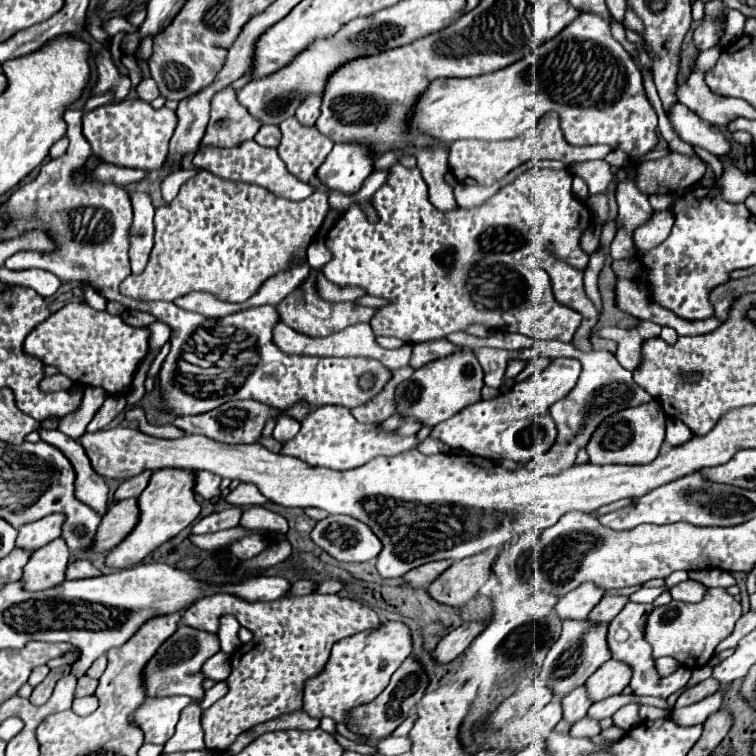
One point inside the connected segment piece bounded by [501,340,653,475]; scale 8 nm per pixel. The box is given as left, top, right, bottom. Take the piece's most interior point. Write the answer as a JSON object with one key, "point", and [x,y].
{"point":[604,388]}

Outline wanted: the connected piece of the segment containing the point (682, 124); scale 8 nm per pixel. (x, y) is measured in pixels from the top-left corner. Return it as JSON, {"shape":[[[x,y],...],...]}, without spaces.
{"shape":[[[677,103],[669,111],[669,121],[673,123],[675,131],[681,135],[683,141],[691,145],[699,145],[713,155],[731,153],[731,147],[733,147],[731,141],[715,125],[709,125],[707,121],[699,119],[693,111],[685,109],[681,103]]]}

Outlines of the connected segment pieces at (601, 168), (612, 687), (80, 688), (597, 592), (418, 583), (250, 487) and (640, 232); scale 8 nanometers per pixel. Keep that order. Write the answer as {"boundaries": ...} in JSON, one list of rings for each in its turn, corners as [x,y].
{"boundaries":[[[[589,161],[589,163],[569,165],[569,171],[573,175],[583,177],[583,181],[589,185],[589,197],[597,195],[597,193],[603,193],[613,179],[611,167],[605,161]]],[[[605,661],[589,679],[587,679],[587,691],[593,701],[601,701],[605,697],[611,697],[615,693],[621,693],[629,681],[631,681],[631,669],[625,663],[619,661]]],[[[81,677],[81,679],[77,681],[77,691],[75,691],[75,695],[77,695],[77,697],[93,695],[95,689],[97,689],[97,681],[95,681],[95,679],[91,679],[91,677]]],[[[585,583],[561,597],[555,605],[555,611],[561,619],[585,619],[603,595],[605,589],[597,589],[597,585]]],[[[433,561],[433,563],[429,563],[429,565],[421,565],[421,567],[417,567],[417,569],[409,571],[409,573],[405,573],[403,579],[405,579],[407,585],[411,585],[411,587],[425,587],[425,585],[429,585],[431,581],[435,581],[451,563],[453,563],[453,561]]],[[[239,483],[229,495],[227,501],[233,505],[263,505],[267,499],[259,493],[259,489],[253,483]]],[[[653,213],[653,217],[633,233],[635,247],[641,251],[661,245],[673,227],[673,213]]]]}

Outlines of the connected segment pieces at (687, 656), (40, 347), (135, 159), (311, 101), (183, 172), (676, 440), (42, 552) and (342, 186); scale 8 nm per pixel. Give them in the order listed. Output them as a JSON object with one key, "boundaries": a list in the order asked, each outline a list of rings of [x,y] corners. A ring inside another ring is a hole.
{"boundaries":[[[[709,589],[699,603],[671,601],[669,605],[657,607],[645,627],[645,639],[653,647],[653,657],[659,659],[669,655],[687,667],[703,667],[711,657],[719,641],[731,635],[737,619],[741,617],[741,603],[731,597],[725,589]],[[675,615],[675,617],[673,617]]],[[[71,301],[29,333],[25,351],[39,357],[45,365],[59,367],[75,383],[81,383],[85,375],[85,385],[101,387],[107,395],[125,395],[139,363],[149,351],[149,329],[131,327],[121,315],[99,313],[85,303]]],[[[125,99],[121,103],[109,103],[83,113],[83,135],[93,147],[93,155],[119,167],[133,167],[143,171],[159,169],[165,163],[175,125],[177,117],[171,109],[153,109],[147,101],[141,99]]],[[[317,95],[307,97],[305,103],[295,113],[297,121],[301,121],[301,125],[315,125],[315,121],[321,115],[321,109],[319,107],[321,107],[321,97],[317,97]]],[[[181,169],[173,171],[171,177],[166,177],[160,185],[164,201],[170,203],[171,199],[174,199],[177,195],[181,185],[191,179],[195,173],[197,173],[197,169]]],[[[677,419],[667,423],[667,437],[665,437],[665,441],[669,445],[681,445],[681,443],[689,441],[691,437],[693,437],[693,433],[691,433],[691,429],[685,423],[681,423]]],[[[63,537],[53,539],[49,545],[37,549],[25,565],[23,583],[27,591],[41,591],[65,581],[65,567],[69,563],[69,547]]],[[[335,145],[317,177],[323,185],[345,193],[355,193],[373,171],[373,151],[363,145]]]]}

